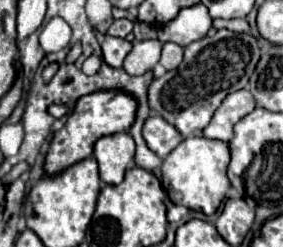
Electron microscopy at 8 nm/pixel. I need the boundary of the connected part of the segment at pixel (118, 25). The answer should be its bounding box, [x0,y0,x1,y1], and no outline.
[107,18,133,38]

